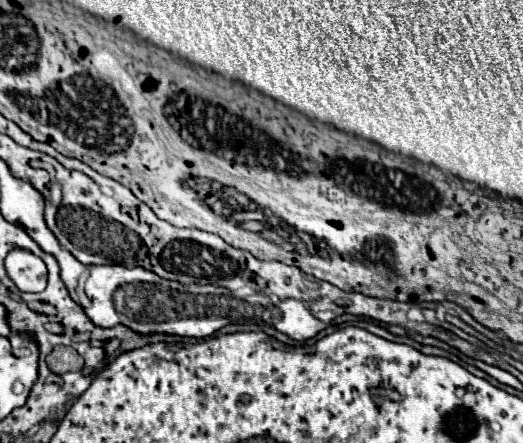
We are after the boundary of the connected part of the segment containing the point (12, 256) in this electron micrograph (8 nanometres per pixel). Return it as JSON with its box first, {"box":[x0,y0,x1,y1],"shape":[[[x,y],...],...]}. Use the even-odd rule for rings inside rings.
{"box":[5,248,47,292],"shape":[[[13,248],[5,258],[5,270],[21,292],[43,292],[47,286],[47,266],[29,250]]]}

